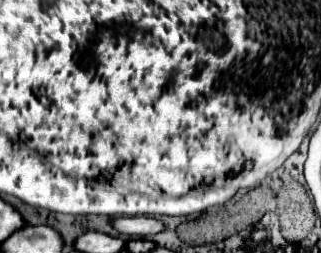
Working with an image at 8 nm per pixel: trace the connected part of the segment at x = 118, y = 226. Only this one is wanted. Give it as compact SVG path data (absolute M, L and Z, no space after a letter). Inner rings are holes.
M115 217L111 219L111 227L123 235L147 237L159 233L163 229L163 223L151 217Z

